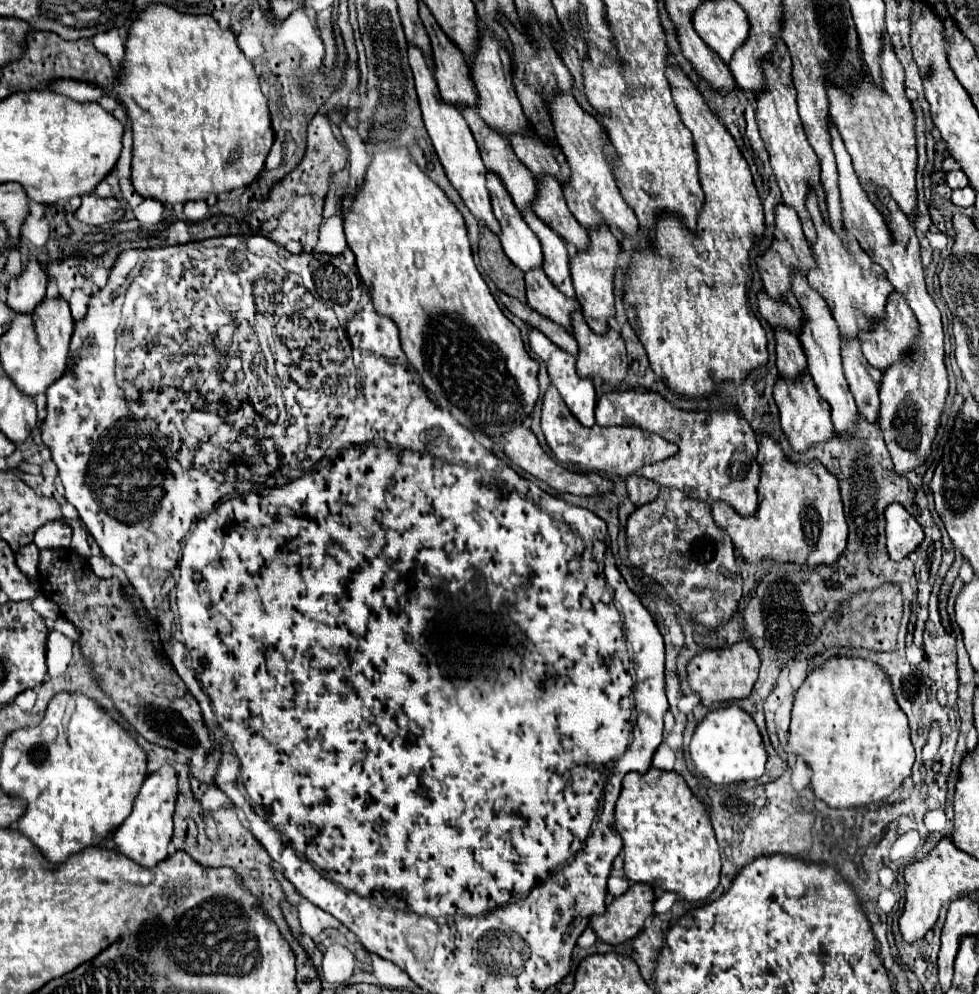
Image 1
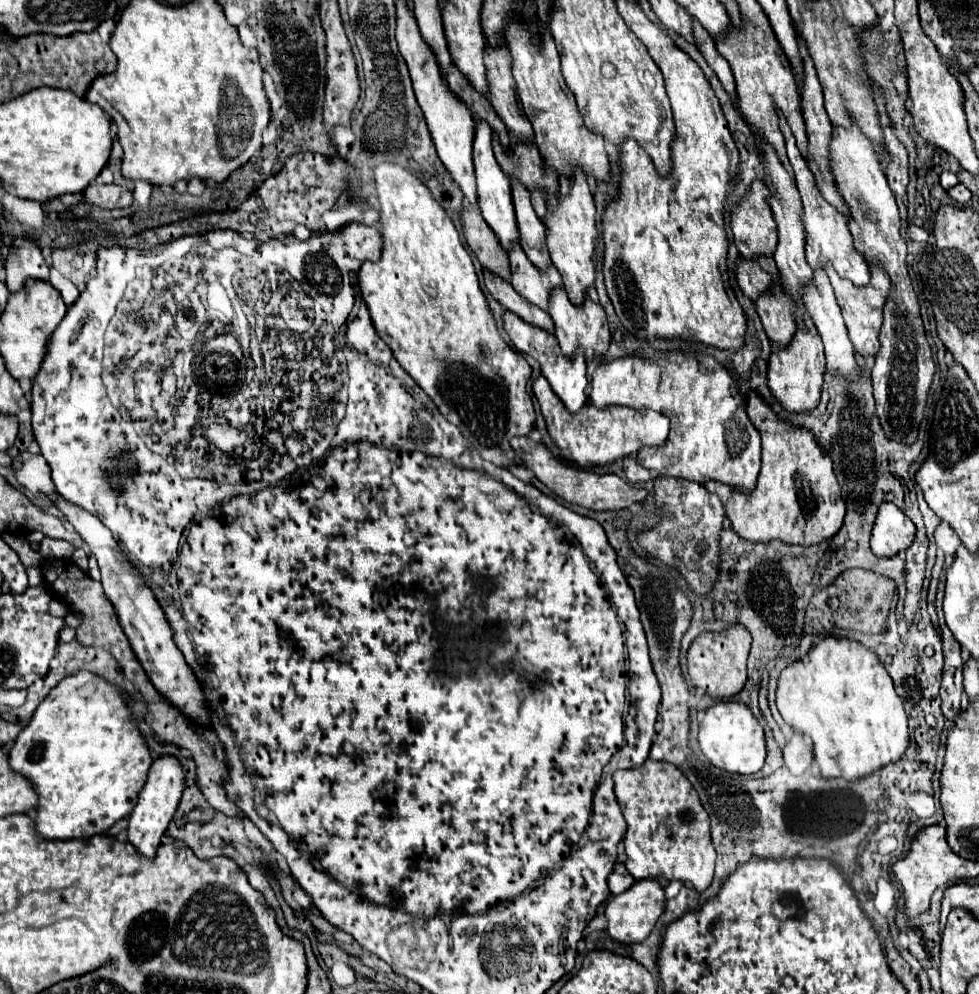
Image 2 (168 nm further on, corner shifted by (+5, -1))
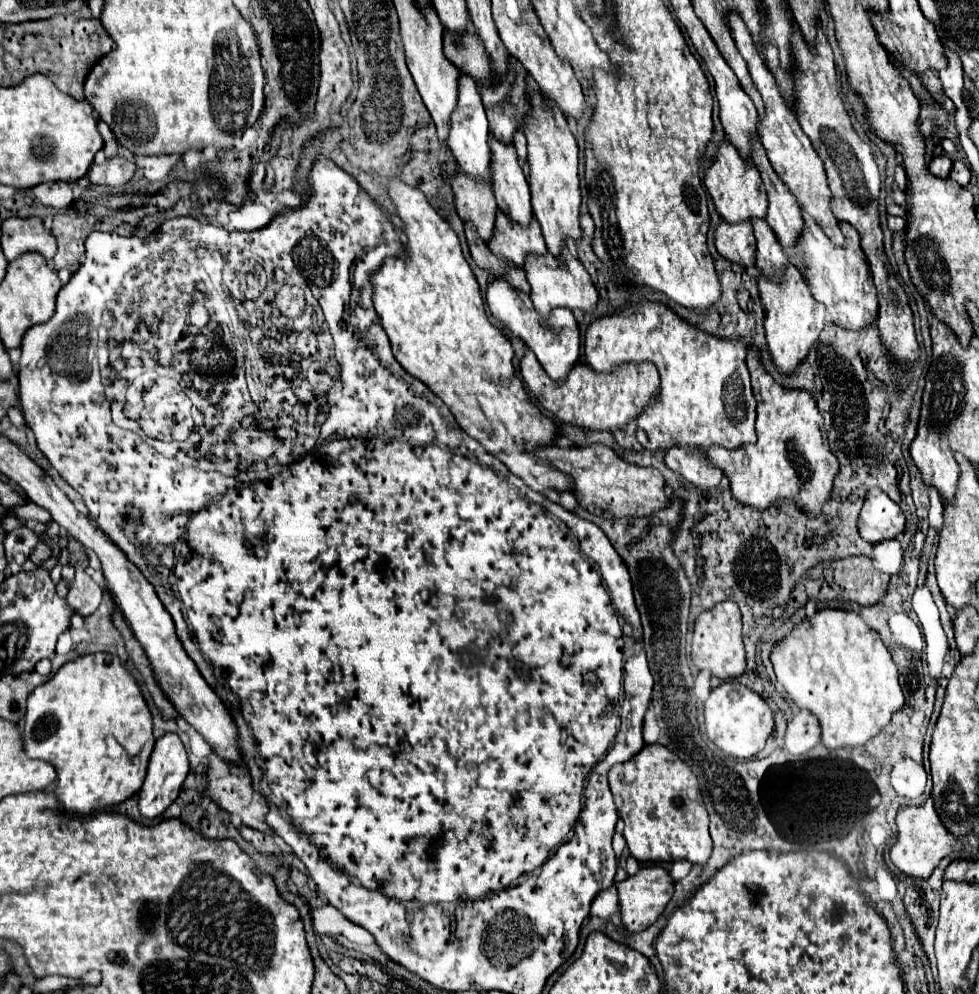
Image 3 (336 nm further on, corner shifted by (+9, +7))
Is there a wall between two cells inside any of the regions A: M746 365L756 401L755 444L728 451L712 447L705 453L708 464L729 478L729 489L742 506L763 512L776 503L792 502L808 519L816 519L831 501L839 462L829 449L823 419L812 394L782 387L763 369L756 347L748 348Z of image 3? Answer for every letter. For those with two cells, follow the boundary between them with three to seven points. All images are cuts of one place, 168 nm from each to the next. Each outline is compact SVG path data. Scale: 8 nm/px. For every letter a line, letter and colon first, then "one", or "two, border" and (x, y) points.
A: one

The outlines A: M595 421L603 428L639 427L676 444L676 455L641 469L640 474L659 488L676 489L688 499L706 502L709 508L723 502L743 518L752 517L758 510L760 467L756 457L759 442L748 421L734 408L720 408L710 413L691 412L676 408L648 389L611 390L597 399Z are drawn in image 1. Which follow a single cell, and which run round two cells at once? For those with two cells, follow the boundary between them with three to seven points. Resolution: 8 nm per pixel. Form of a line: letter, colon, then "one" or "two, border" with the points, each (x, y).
A: one

